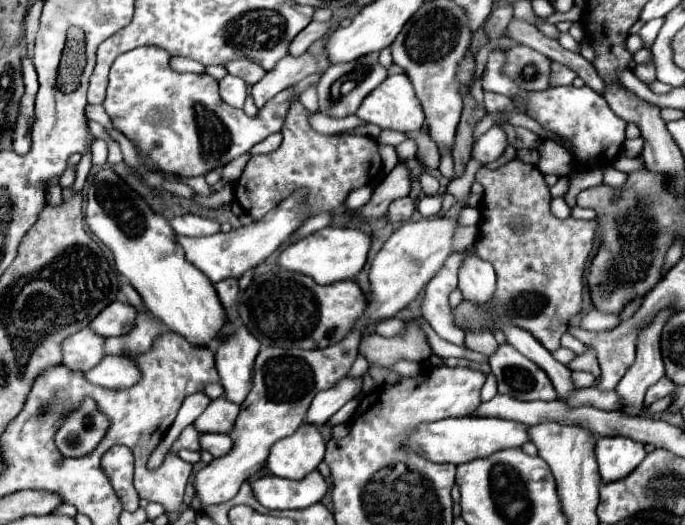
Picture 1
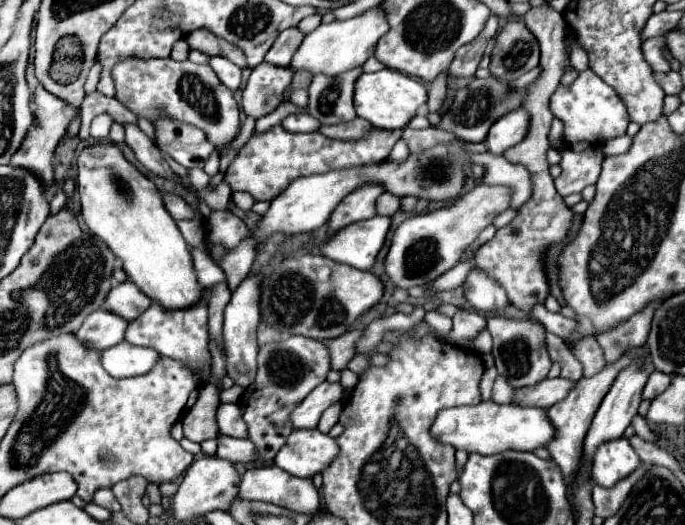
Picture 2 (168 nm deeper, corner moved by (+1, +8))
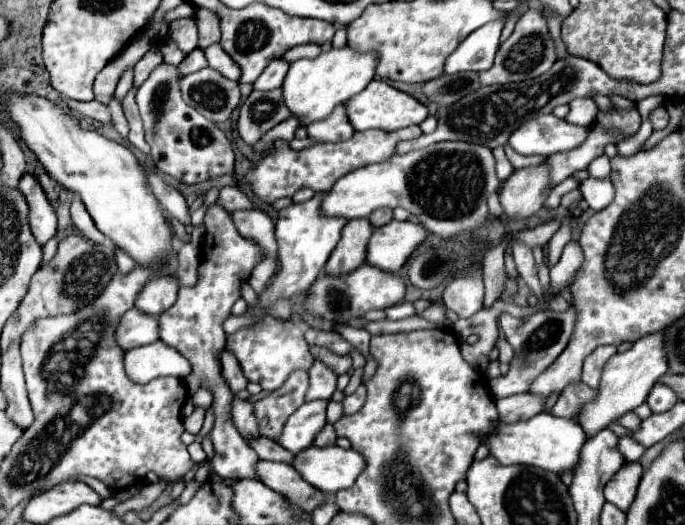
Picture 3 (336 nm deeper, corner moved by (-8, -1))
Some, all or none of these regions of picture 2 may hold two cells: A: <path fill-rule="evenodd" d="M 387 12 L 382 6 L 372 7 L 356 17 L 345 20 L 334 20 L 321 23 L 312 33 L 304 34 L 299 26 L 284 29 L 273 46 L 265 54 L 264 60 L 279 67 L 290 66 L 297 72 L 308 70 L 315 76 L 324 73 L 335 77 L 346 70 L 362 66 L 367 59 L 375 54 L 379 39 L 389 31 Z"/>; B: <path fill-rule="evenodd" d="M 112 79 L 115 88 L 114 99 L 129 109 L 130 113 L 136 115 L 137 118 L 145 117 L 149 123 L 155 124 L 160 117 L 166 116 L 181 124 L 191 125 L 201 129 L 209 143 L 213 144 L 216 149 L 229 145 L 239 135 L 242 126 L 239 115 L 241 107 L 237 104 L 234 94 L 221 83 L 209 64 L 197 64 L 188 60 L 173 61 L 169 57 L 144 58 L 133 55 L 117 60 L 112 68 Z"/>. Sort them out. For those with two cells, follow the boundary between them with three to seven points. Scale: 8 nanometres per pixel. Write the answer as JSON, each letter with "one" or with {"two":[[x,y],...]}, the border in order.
{"A":{"two":[[305,34],[293,53],[290,65]]},"B":"one"}

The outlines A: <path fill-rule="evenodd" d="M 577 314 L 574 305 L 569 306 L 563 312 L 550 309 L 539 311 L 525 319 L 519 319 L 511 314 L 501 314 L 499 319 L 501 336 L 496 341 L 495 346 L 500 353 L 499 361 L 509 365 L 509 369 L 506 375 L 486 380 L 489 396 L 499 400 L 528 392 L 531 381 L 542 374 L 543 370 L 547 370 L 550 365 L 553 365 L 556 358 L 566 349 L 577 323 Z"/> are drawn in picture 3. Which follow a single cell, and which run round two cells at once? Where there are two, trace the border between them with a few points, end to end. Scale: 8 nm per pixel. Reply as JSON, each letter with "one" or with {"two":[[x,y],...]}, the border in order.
{"A":{"two":[[501,334],[513,350],[513,356],[508,362],[509,364]]}}

